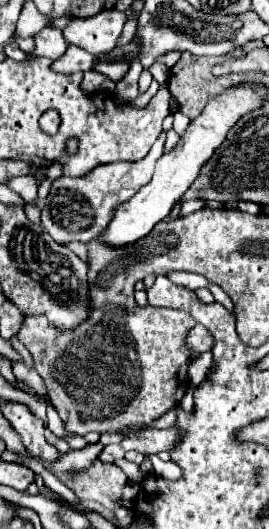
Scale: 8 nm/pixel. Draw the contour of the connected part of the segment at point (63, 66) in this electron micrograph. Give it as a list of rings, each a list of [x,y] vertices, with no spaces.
[[[69,45],[67,53],[53,63],[53,71],[61,73],[75,73],[75,71],[89,71],[93,67],[93,55],[74,45]]]

